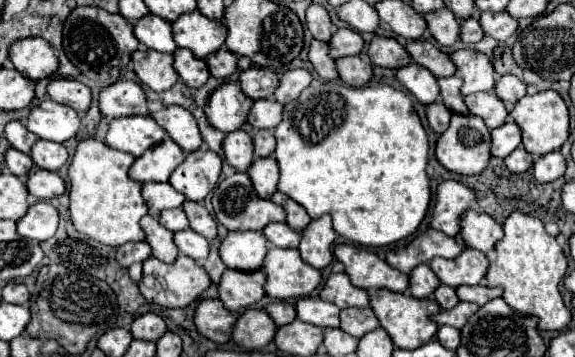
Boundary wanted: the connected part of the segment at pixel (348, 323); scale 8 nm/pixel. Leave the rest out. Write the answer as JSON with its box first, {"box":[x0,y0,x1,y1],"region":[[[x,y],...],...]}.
{"box":[340,307,378,339],"region":[[[350,307],[340,313],[340,329],[344,329],[346,333],[350,333],[358,339],[376,327],[378,327],[378,319],[370,307],[366,307],[366,309]]]}

